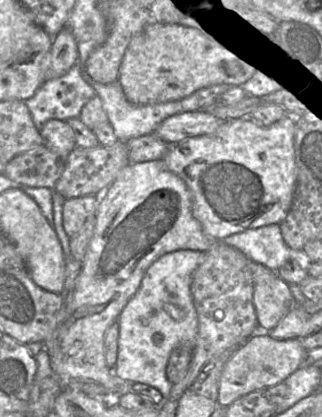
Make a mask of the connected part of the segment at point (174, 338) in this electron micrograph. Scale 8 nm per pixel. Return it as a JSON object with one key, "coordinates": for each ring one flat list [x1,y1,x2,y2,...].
{"coordinates":[[178,250,158,258,145,272,140,287,118,317,117,361,112,371,119,379,156,388,166,399,173,384,166,376,171,352,180,345,196,347,199,322,191,293,192,277,205,252]]}

